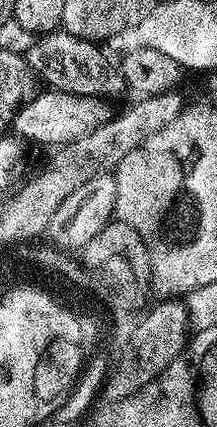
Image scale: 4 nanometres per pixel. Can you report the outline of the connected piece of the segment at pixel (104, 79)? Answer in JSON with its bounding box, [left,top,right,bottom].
[26,31,124,99]

